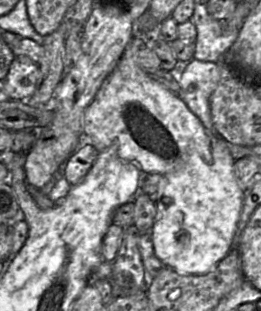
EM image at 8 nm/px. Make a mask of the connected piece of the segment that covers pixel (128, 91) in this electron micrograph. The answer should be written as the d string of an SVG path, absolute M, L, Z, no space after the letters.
M130 42L115 69L105 79L94 99L85 109L83 115L83 136L87 140L86 142L92 143L92 145L94 145L99 152L108 148L115 148L120 158L137 164L141 171L146 174L161 174L163 176L167 176L183 167L188 162L190 157L201 157L206 163L212 162L211 134L205 129L200 119L190 111L185 102L178 95L159 84L136 65L134 62L134 55L136 53L138 53L138 48Z

